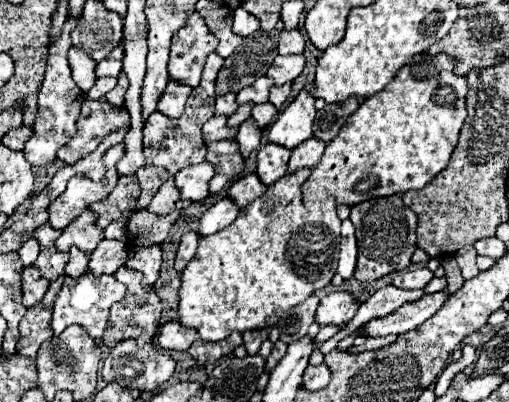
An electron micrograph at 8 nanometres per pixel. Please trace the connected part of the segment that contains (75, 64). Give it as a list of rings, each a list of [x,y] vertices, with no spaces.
[[[72,46],[68,50],[68,64],[72,70],[72,80],[82,88],[82,92],[88,92],[96,82],[96,76],[94,76],[96,62],[86,52]]]

